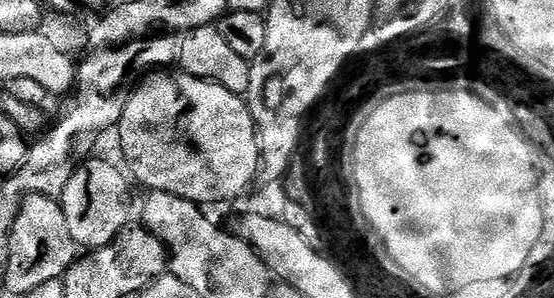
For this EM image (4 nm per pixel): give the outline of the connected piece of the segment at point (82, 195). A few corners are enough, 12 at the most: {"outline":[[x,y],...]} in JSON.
{"outline":[[86,159],[59,197],[71,238],[107,246],[130,223],[130,181]]}

